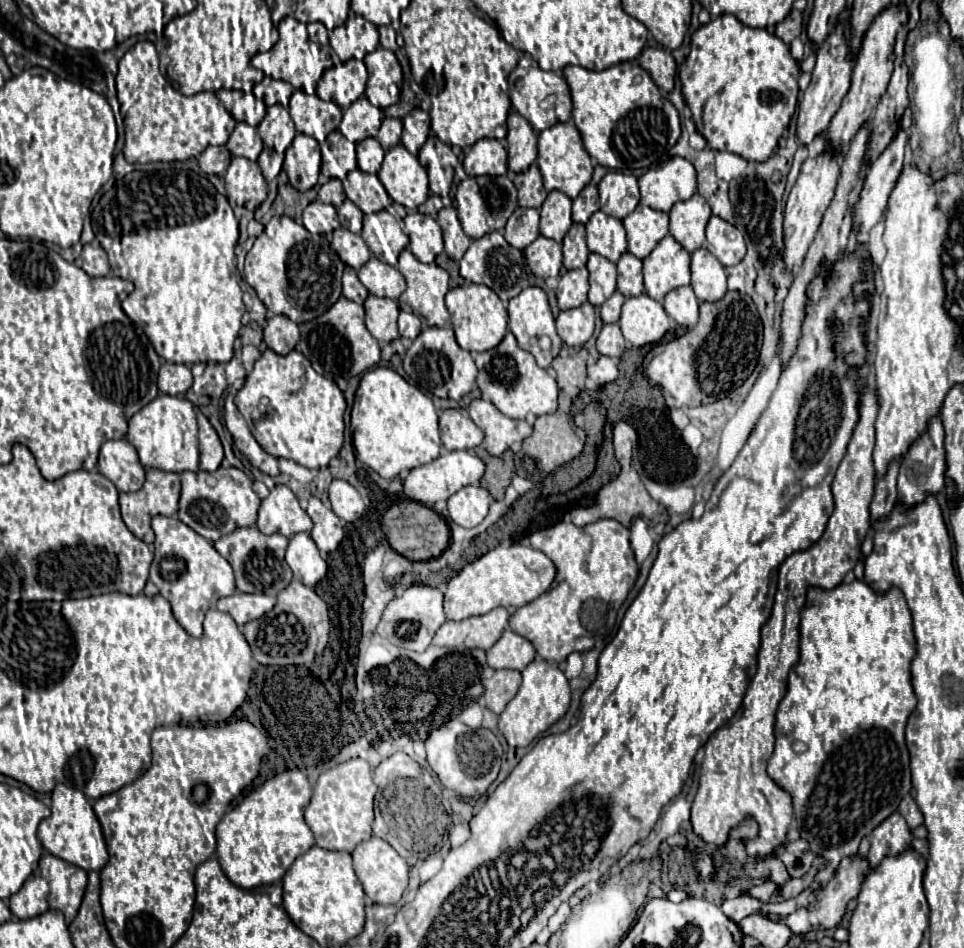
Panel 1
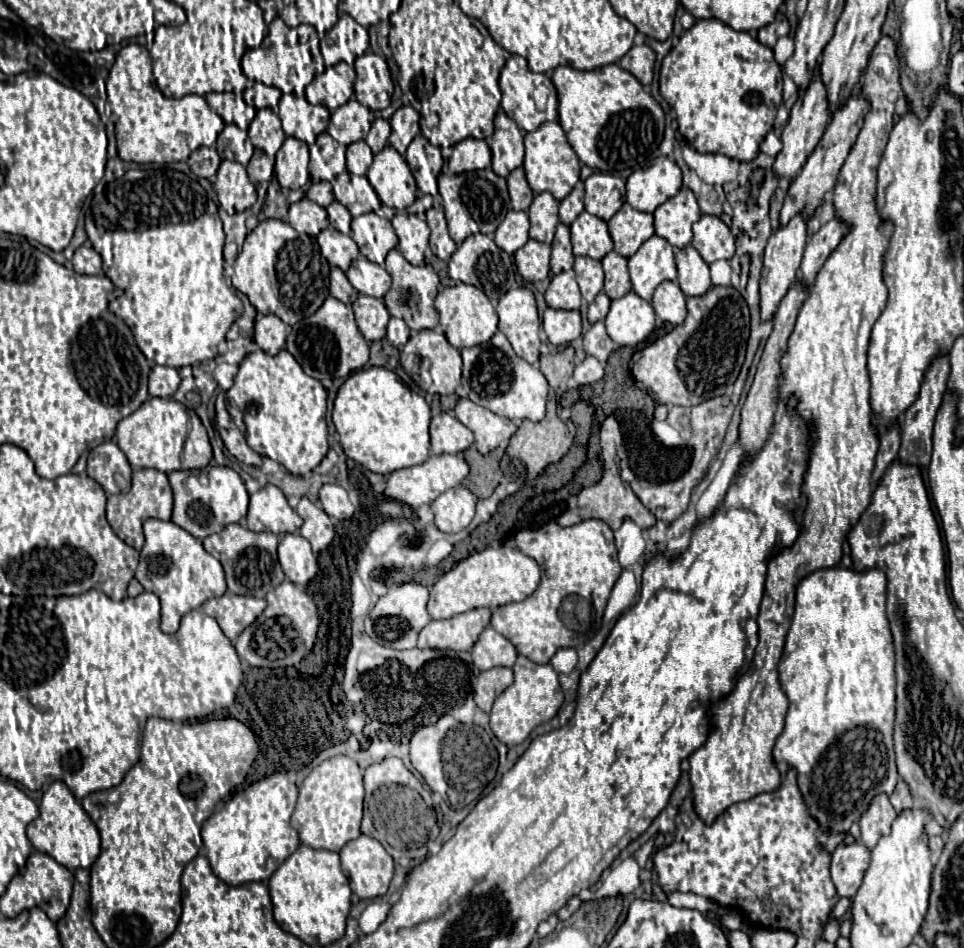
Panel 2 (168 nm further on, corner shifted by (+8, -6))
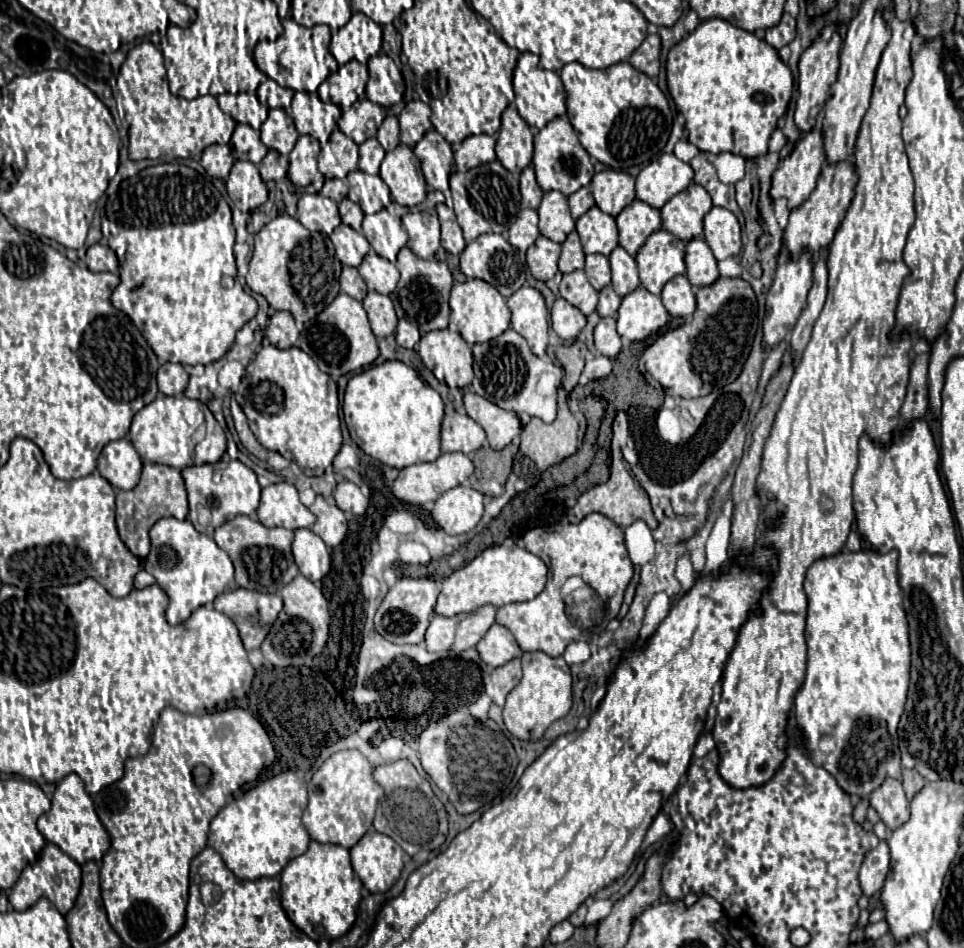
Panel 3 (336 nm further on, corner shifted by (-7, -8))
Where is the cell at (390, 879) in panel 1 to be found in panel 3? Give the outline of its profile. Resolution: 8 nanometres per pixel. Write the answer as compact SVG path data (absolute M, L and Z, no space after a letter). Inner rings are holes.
M368 830L364 838L350 848L352 868L370 892L386 892L400 878L404 850L386 834Z

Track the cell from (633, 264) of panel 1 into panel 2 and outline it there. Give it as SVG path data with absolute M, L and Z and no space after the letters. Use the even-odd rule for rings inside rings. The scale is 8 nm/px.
M609 252L601 258L601 266L605 272L605 294L615 300L625 296L631 290L631 280L629 280L629 272L627 272L627 258Z

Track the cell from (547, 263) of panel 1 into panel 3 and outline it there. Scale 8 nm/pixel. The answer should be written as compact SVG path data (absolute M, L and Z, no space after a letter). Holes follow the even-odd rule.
M540 236L526 252L526 264L536 280L550 280L558 272L558 258L560 258L560 244Z

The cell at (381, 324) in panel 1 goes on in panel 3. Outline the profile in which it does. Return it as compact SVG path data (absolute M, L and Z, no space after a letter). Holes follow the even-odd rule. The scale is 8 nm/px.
M368 292L368 296L364 298L364 310L368 314L372 332L376 338L386 338L392 336L396 332L396 312L394 312L394 304L390 300L390 296L378 294L378 292Z

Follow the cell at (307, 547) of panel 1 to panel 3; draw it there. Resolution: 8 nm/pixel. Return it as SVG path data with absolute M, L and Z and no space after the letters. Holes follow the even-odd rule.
M308 528L296 530L292 554L296 557L296 566L300 568L300 572L316 586L320 586L322 578L330 572L330 552L322 538Z

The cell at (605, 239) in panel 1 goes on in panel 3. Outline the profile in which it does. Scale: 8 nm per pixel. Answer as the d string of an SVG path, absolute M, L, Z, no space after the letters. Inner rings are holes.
M600 208L588 210L584 218L576 220L576 230L580 234L580 242L584 254L604 254L610 256L618 246L618 228L616 220L604 214Z

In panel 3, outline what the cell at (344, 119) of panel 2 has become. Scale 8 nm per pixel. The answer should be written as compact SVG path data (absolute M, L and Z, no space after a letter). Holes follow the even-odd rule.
M364 98L364 100L354 102L352 108L342 114L338 126L356 144L362 144L364 140L376 136L384 116L386 116L386 112L380 104L374 104Z

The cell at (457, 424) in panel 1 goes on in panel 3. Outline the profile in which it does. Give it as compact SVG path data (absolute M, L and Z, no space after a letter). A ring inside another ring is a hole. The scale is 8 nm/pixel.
M450 412L442 422L442 452L472 454L482 448L486 432L468 414Z

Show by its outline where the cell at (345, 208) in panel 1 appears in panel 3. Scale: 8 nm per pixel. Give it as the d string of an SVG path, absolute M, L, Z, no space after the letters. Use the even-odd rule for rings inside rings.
M344 198L344 200L338 204L338 208L340 208L342 224L346 224L346 226L354 228L356 232L360 232L360 226L362 226L362 220L364 220L362 208L360 208L356 202L348 200L348 198Z

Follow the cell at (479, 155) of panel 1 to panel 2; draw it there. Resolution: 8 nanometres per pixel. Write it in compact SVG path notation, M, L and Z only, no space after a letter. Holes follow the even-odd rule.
M461 140L453 146L453 154L449 158L449 172L469 172L469 170L481 170L491 166L491 150L485 140Z

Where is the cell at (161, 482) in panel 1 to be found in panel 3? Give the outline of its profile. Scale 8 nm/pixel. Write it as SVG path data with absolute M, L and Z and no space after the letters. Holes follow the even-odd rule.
M144 464L140 484L130 492L118 492L116 494L116 526L120 532L120 538L130 548L132 554L138 558L146 558L150 554L150 528L154 522L166 516L176 516L178 520L186 520L188 516L188 498L184 480L178 470L172 470L170 466L160 464Z

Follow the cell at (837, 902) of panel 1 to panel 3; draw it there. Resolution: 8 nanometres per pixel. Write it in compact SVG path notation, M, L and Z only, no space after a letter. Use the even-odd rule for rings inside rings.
M880 840L880 844L872 850L866 852L862 866L860 866L860 886L866 896L872 896L878 892L886 880L886 874L890 870L890 854L888 854L888 844Z

